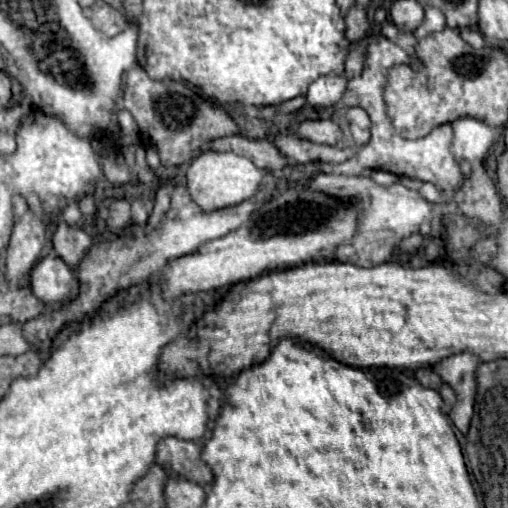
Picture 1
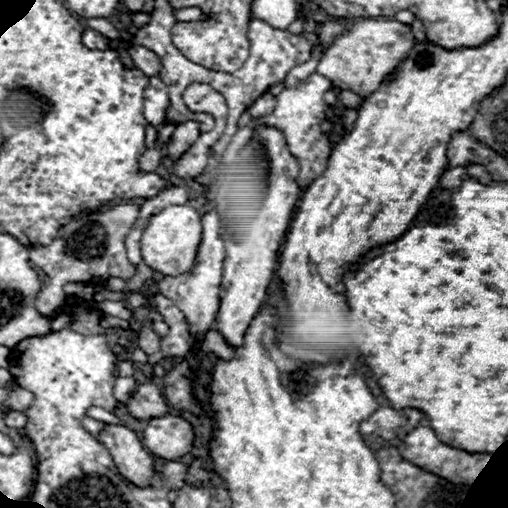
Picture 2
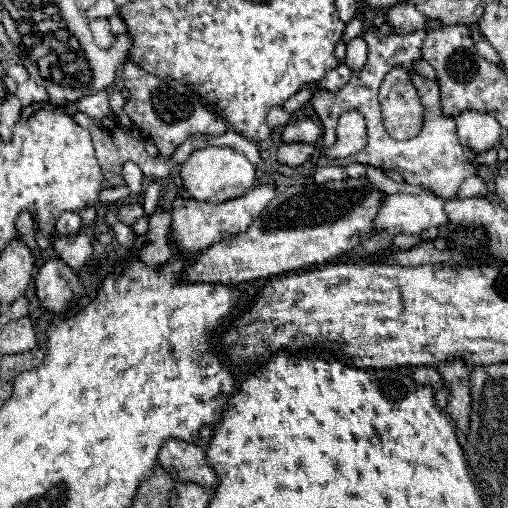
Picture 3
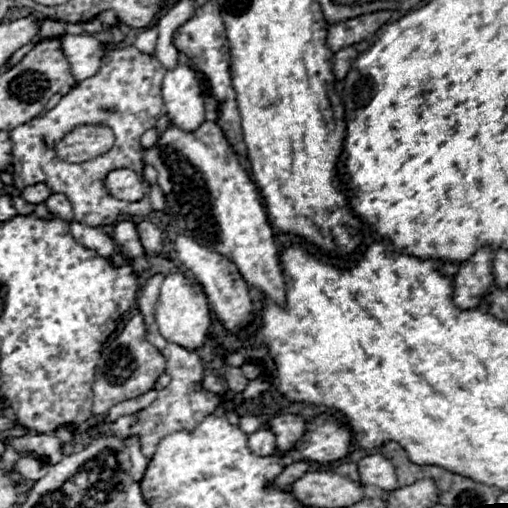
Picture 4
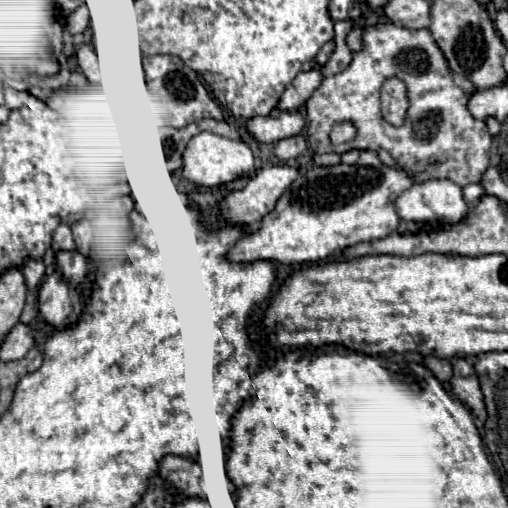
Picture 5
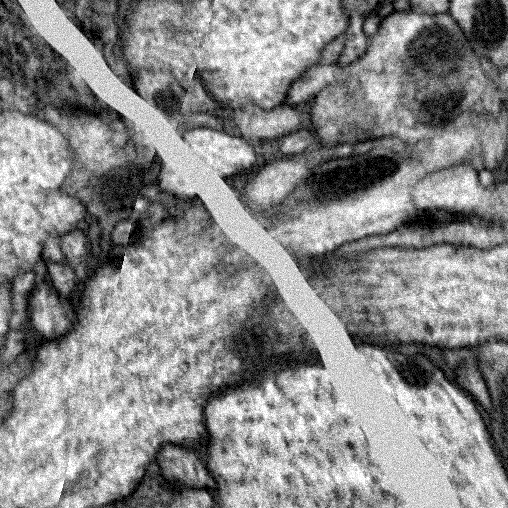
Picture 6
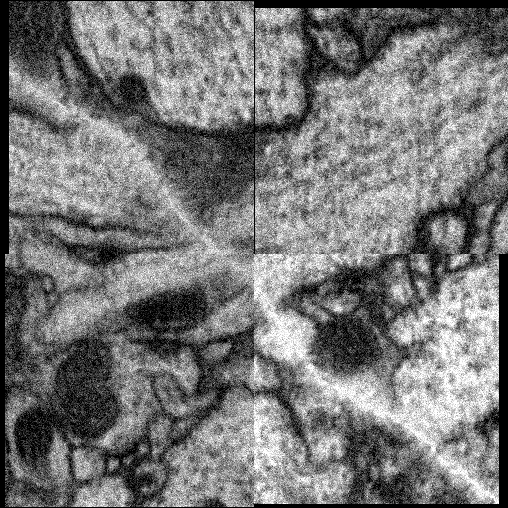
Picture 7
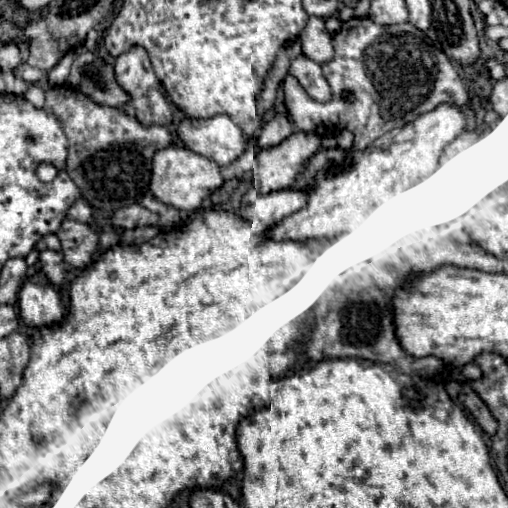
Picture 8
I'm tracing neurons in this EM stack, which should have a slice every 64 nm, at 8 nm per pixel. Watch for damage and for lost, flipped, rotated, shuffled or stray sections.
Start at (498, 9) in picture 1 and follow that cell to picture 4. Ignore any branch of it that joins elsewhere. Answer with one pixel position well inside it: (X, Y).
(3, 38)

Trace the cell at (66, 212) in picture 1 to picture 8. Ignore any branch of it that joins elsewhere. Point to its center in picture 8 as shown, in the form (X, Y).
(49, 242)

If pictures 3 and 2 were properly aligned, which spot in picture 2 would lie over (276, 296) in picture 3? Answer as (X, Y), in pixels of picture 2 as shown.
(301, 259)

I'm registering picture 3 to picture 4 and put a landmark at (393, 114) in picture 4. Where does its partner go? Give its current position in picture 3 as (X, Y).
(366, 417)

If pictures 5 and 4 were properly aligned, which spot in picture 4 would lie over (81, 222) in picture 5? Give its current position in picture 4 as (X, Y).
(243, 426)

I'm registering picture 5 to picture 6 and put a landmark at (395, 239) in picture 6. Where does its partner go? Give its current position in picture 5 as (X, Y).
(386, 246)

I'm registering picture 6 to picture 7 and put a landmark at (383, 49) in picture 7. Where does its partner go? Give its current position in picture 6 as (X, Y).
(138, 474)

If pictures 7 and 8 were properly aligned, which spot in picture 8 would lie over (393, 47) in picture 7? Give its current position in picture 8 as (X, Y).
(155, 506)

